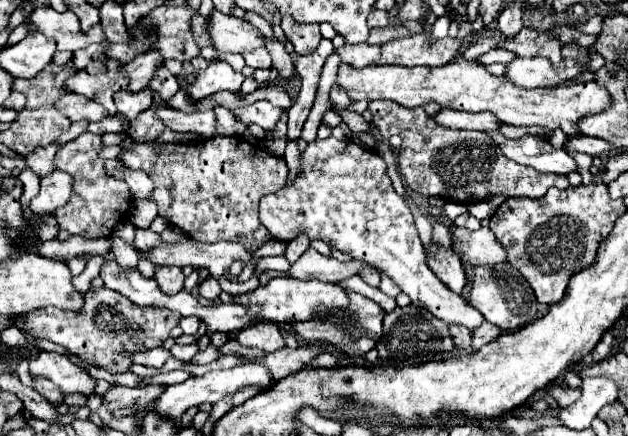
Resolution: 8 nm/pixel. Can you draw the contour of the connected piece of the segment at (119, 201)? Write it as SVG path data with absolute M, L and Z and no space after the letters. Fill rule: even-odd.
M82 133L78 139L68 141L56 155L56 165L60 171L66 171L74 179L74 189L70 201L60 207L54 217L58 221L60 233L58 239L64 241L72 235L82 235L82 237L110 237L112 227L122 221L122 217L128 215L130 211L130 189L124 181L108 177L104 171L104 161L98 157L102 149L102 141L94 133Z

